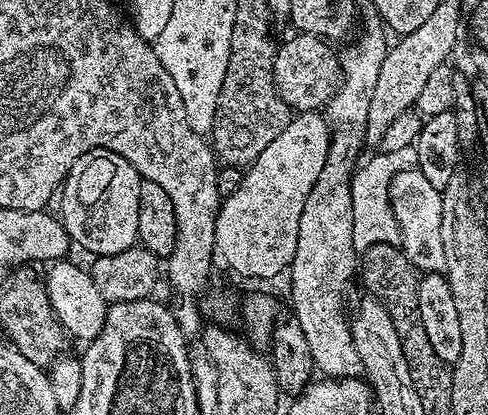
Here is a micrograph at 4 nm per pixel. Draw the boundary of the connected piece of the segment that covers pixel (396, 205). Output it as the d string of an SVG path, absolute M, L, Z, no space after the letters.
M416 169L399 172L391 181L389 200L395 221L401 230L400 248L421 273L441 273L445 269L443 255L443 205L441 192Z

